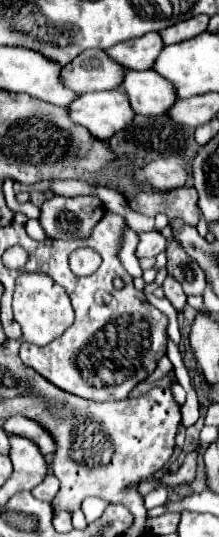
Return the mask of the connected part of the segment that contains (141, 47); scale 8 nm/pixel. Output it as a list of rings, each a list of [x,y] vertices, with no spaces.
[[[154,32],[154,34],[140,36],[138,40],[114,44],[114,48],[108,48],[106,54],[116,64],[122,64],[122,68],[126,70],[150,70],[162,48],[164,44],[160,36]]]

